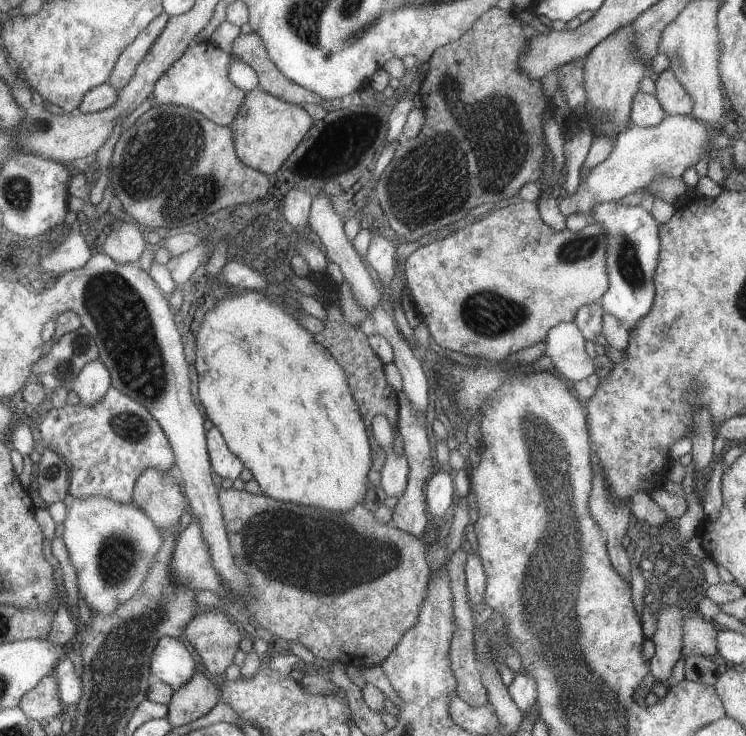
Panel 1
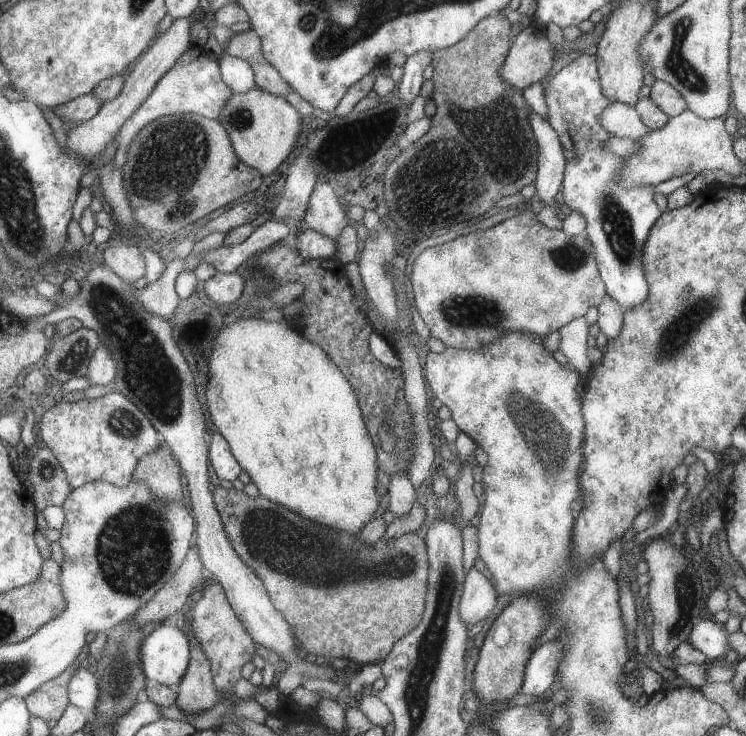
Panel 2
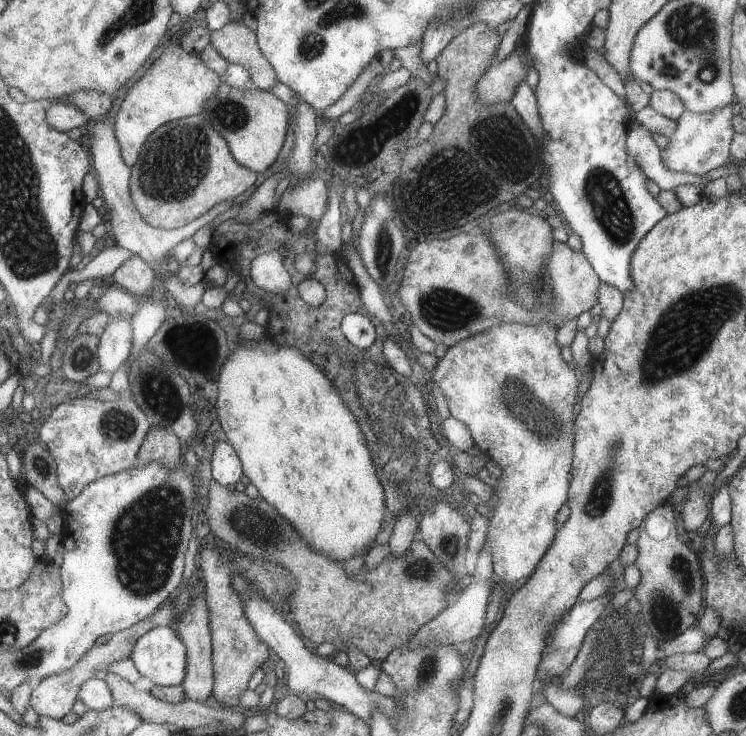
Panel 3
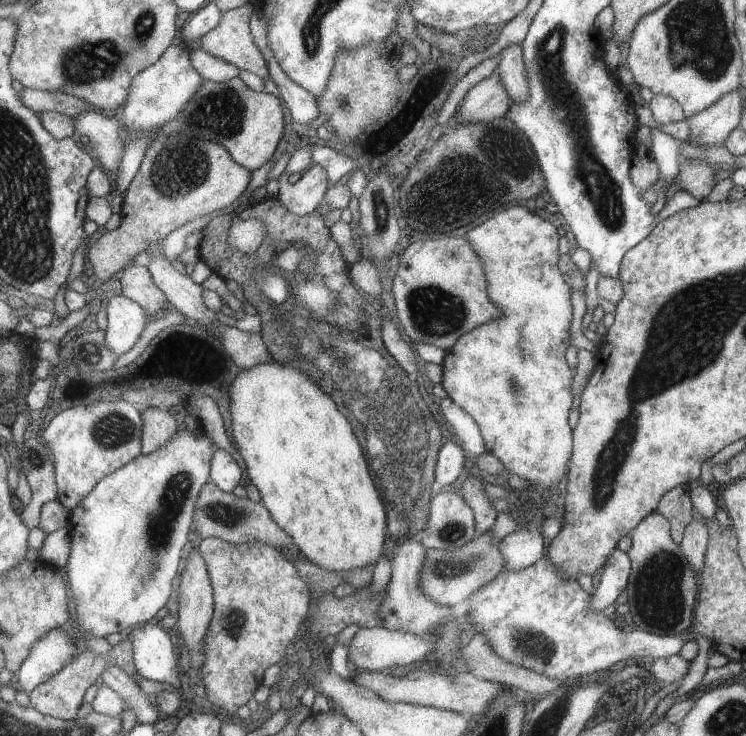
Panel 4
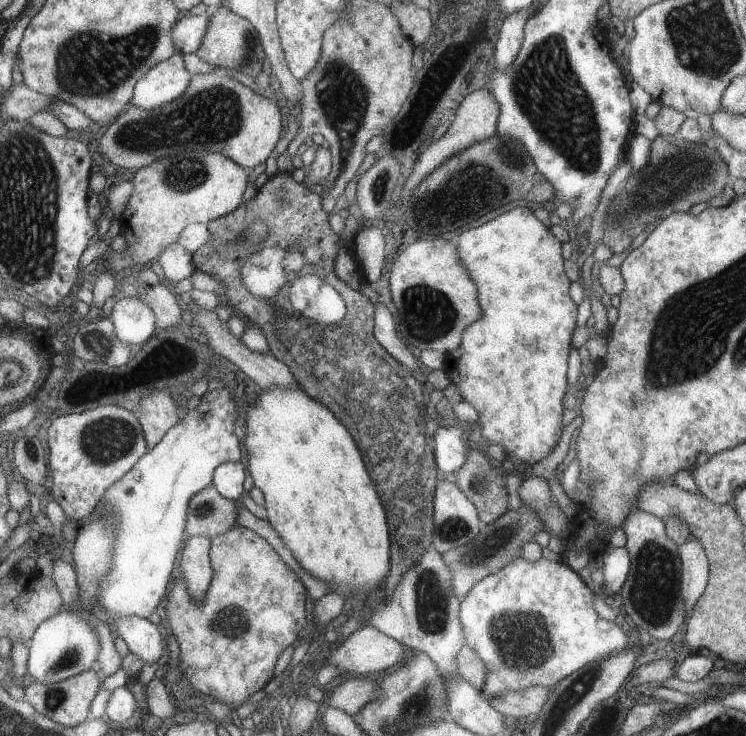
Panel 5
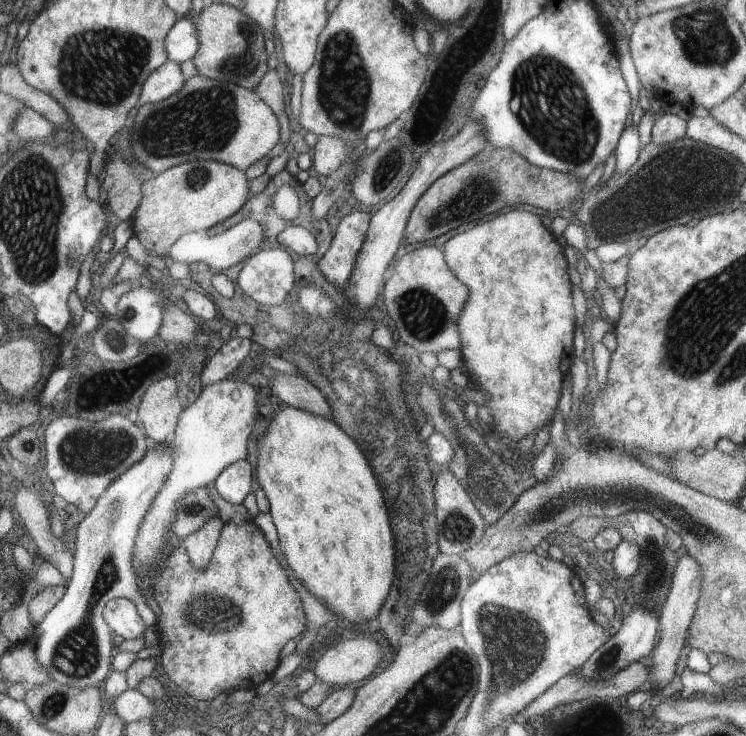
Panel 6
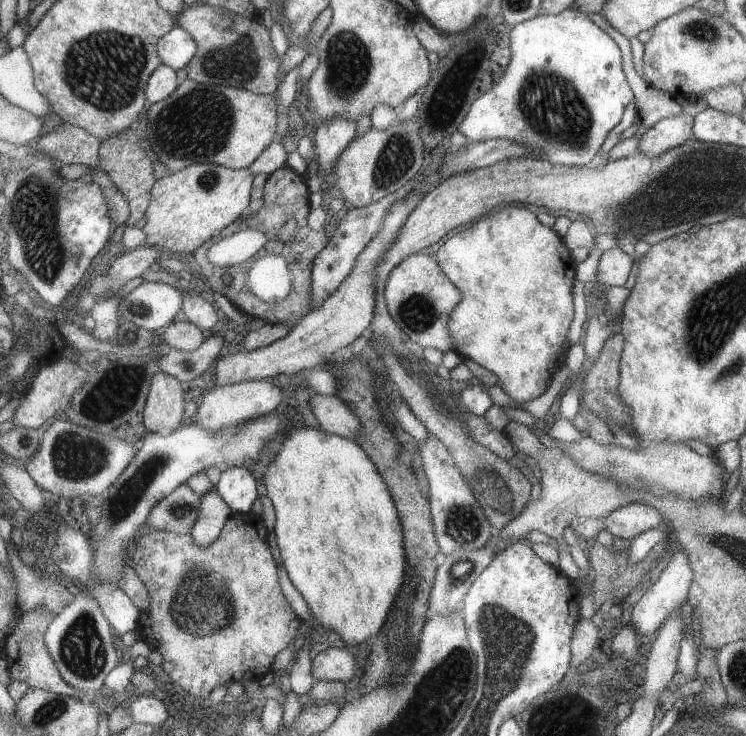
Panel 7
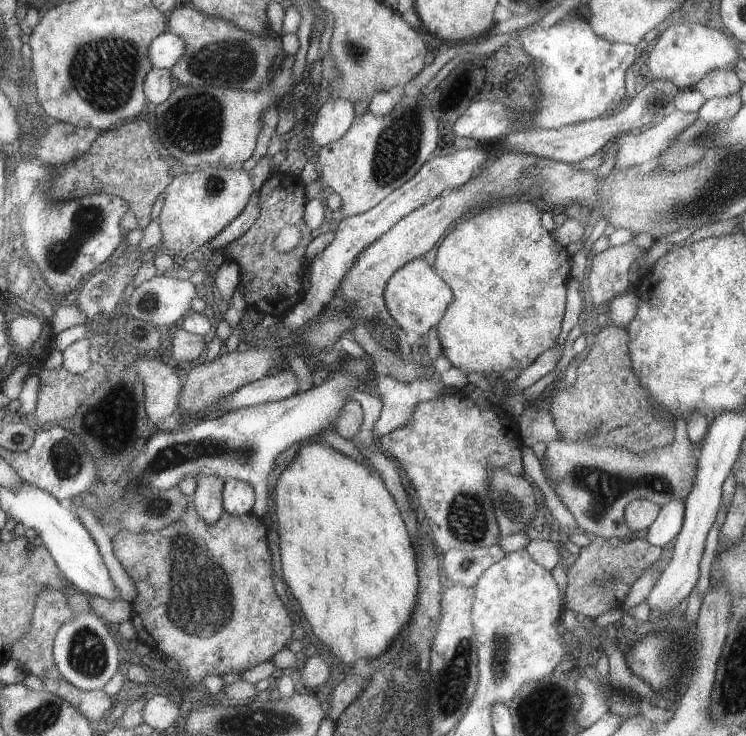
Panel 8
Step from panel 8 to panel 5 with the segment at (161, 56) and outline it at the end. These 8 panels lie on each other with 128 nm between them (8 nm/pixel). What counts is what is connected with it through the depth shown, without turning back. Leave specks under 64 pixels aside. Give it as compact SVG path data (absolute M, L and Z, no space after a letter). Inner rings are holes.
M209 7L199 16L185 13L183 18L179 19L170 33L174 41L174 52L177 54L194 53L201 44L203 34L206 33L209 16L213 14L214 8Z

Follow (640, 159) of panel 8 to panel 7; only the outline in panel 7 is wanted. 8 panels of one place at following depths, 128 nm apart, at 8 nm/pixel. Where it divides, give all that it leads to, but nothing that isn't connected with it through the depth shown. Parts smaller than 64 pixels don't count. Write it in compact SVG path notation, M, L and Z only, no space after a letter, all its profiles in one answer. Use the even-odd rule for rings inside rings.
M683 113L659 120L637 137L635 152L651 158L685 143L692 138L692 122L692 117Z

